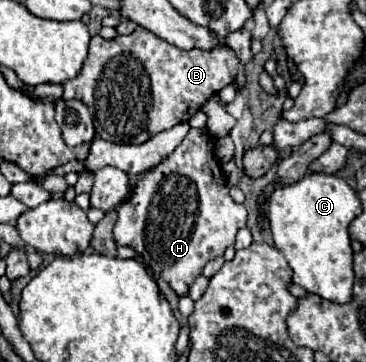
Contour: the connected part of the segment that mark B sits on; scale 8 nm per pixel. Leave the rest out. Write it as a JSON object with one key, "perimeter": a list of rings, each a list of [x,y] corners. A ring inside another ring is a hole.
{"perimeter":[[[138,26],[138,32],[132,32],[130,36],[118,36],[114,40],[104,40],[100,36],[94,36],[90,40],[90,52],[86,60],[86,68],[82,68],[82,76],[76,76],[74,80],[68,80],[64,84],[64,100],[82,100],[96,126],[96,134],[102,140],[114,142],[114,144],[144,144],[152,136],[190,120],[202,104],[216,92],[220,92],[224,86],[228,86],[236,72],[238,72],[238,58],[230,48],[214,48],[214,52],[198,52],[198,50],[180,50],[156,36],[154,32]]]}

